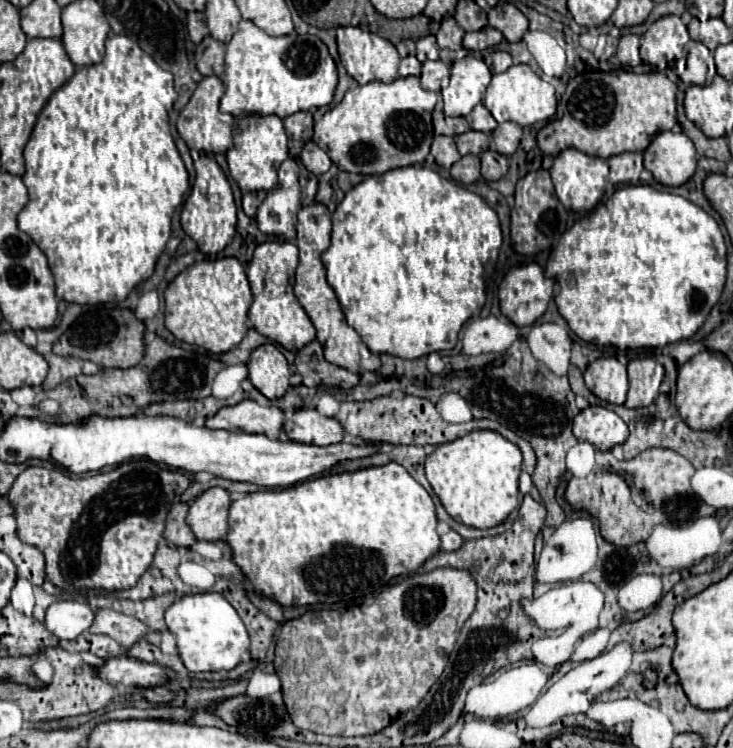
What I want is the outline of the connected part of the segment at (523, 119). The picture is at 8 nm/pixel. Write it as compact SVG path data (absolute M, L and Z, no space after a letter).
M513 64L503 74L495 74L487 92L485 92L483 104L489 108L489 112L493 114L493 118L499 124L515 122L519 126L531 126L535 122L551 120L557 112L555 88L549 82L541 80L527 64Z

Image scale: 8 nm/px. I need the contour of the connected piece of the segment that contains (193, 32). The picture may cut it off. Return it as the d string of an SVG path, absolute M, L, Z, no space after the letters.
M189 12L187 14L187 30L189 30L189 36L195 44L199 44L207 34L207 22L205 22L205 14L203 12Z

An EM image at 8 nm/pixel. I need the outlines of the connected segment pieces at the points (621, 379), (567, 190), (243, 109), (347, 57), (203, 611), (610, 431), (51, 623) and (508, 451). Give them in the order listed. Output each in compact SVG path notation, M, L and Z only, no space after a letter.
M599 358L587 366L585 384L599 400L623 404L627 396L627 366L617 358Z
M567 148L553 160L553 166L551 166L549 172L551 172L555 192L557 192L557 198L561 200L561 204L567 210L589 212L589 210L593 210L597 206L597 202L601 200L601 196L604 194L609 166L603 158L583 154L583 152L575 150L575 148Z
M241 20L239 30L227 44L223 84L223 112L233 116L275 114L279 118L287 118L295 112L314 112L331 104L337 86L337 68L327 46L317 36L291 32L287 36L273 38L253 22Z
M343 26L343 28L337 28L337 46L339 46L341 64L359 84L367 84L371 80L393 82L397 78L399 54L397 54L397 48L389 40L385 40L373 32L363 32L361 28Z
M217 592L187 594L175 600L165 612L169 632L177 638L179 656L189 672L233 670L249 650L249 634L237 610Z
M589 406L575 416L573 434L577 440L591 442L597 450L611 450L615 444L623 444L627 440L629 428L613 410Z
M59 600L57 604L51 604L47 608L45 628L49 628L49 632L57 638L73 640L89 630L93 616L95 608L91 608L87 602Z
M473 430L463 438L439 444L425 460L427 480L445 510L471 528L493 528L519 506L521 450L493 430Z

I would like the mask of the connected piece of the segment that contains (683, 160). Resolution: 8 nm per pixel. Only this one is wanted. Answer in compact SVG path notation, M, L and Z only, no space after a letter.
M659 132L643 152L643 164L663 186L685 184L697 168L697 152L683 132Z

